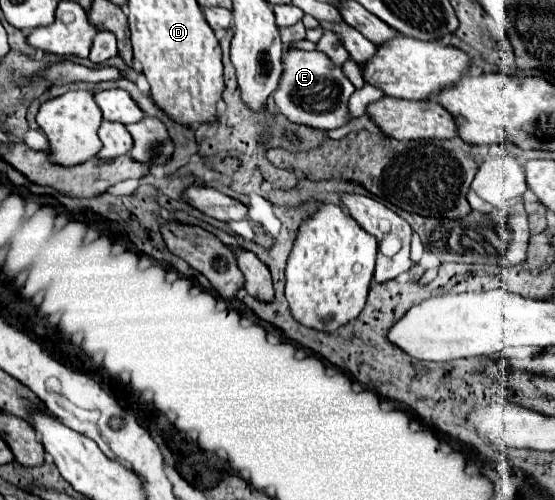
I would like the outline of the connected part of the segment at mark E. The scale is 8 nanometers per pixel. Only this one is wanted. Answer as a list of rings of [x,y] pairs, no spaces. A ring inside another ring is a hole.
[[[289,50],[283,54],[283,76],[275,90],[275,104],[291,122],[307,124],[313,128],[333,130],[349,122],[349,98],[355,92],[351,80],[343,74],[341,66],[333,66],[319,50]]]

